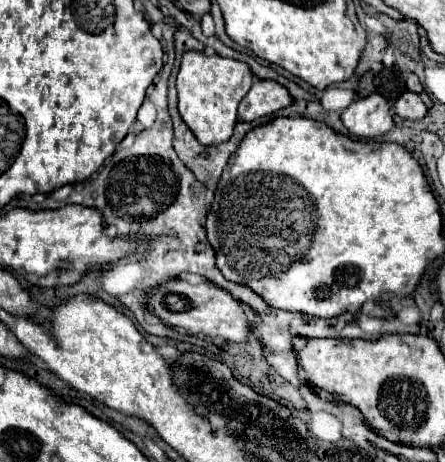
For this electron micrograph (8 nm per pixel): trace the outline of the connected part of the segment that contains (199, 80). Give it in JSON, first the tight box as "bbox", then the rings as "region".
{"bbox":[177,51,253,145],"region":[[[185,51],[177,75],[179,113],[201,145],[219,145],[227,141],[237,123],[237,107],[253,85],[253,73],[247,63],[221,57],[217,53]]]}

